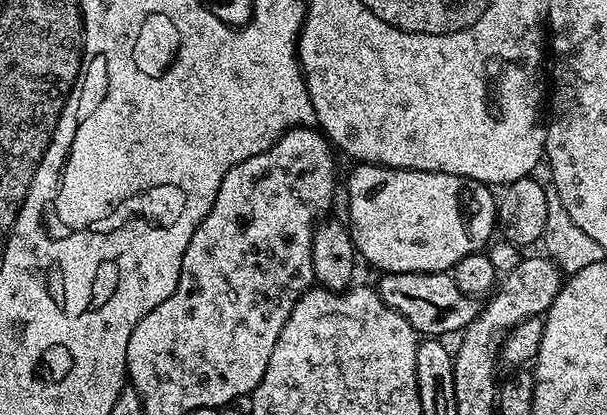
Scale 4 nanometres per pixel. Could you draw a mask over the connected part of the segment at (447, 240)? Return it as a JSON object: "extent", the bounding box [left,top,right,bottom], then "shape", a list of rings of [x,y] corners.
{"extent":[346,162,496,273],"shape":[[[359,162],[358,167],[350,175],[350,184],[346,187],[346,195],[350,198],[350,219],[348,226],[350,236],[359,256],[362,255],[382,273],[412,273],[413,271],[444,271],[449,272],[464,257],[481,252],[491,242],[490,234],[496,228],[496,195],[487,184],[475,179],[465,179],[459,175],[449,175],[439,171],[409,171],[407,167],[384,167],[381,163]]]}

